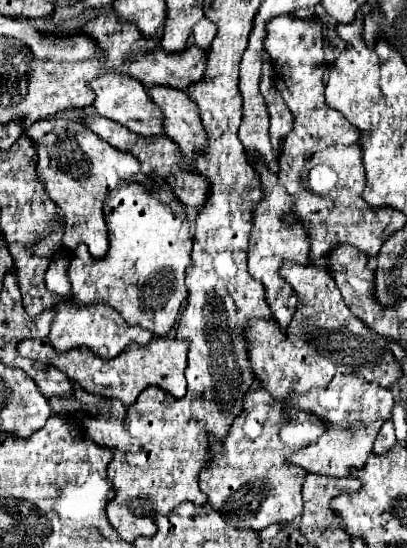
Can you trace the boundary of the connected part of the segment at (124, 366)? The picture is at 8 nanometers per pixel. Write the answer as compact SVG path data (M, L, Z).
M30 338L22 340L18 344L18 352L24 358L32 358L38 362L46 362L52 366L58 366L68 378L76 380L86 392L90 394L100 394L104 398L118 398L124 402L124 406L132 406L142 390L148 386L158 386L172 394L174 398L182 398L186 394L186 380L184 380L184 370L186 370L186 358L188 358L188 342L178 340L178 338L154 338L146 346L129 344L124 348L124 352L112 360L102 360L84 346L79 350L70 350L58 354L48 338Z

